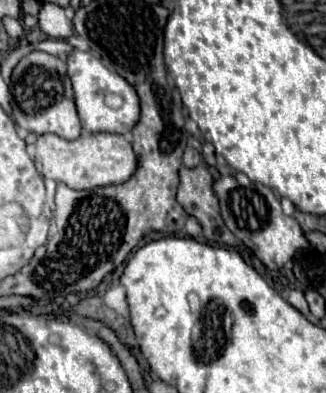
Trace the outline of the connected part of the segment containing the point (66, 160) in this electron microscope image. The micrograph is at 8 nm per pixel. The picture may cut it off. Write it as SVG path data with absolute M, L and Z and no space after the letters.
M46 133L36 141L36 161L42 163L44 177L66 183L72 189L96 189L108 185L120 185L136 171L136 153L124 135L112 133L82 133L74 141L60 139L58 135Z

